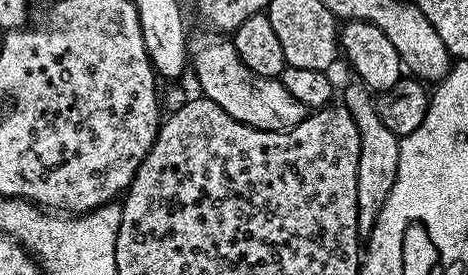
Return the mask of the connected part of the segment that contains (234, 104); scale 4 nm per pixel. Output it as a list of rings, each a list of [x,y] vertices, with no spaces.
[[[205,32],[198,42],[191,46],[191,70],[197,73],[200,93],[210,98],[227,116],[260,130],[290,130],[307,117],[307,108],[283,88],[276,78],[259,76],[243,64],[239,52],[228,37],[217,32]]]

